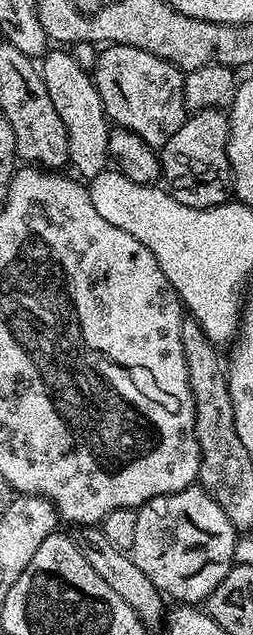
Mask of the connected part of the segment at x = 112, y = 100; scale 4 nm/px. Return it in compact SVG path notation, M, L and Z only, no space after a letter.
M108 44L100 48L93 66L93 76L97 91L101 95L101 103L107 112L108 122L114 123L118 128L133 131L133 135L140 137L151 149L162 150L163 145L173 139L177 127L181 127L181 123L189 115L183 94L184 71L141 47Z

